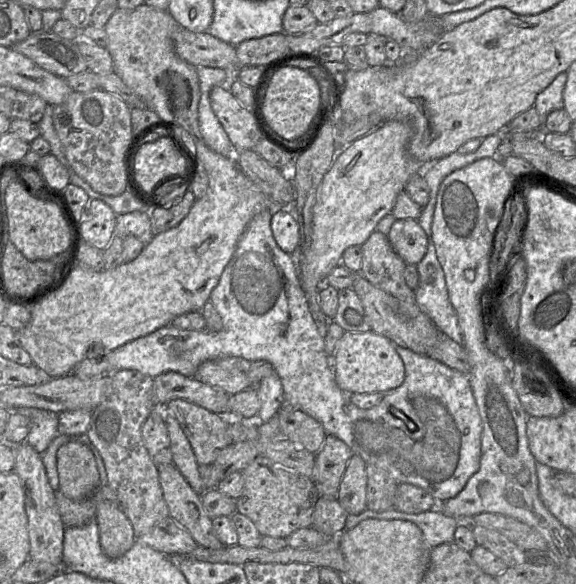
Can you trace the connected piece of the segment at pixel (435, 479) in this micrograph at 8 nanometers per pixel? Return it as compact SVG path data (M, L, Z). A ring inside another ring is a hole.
M266 209L252 218L246 230L239 239L232 258L224 268L218 284L210 294L209 301L212 302L215 309L222 318L223 327L220 331L214 332L207 330L206 328L204 330L182 330L173 326L172 324L166 325L146 336L137 338L116 348L113 351L108 352L106 356L107 361L110 364L110 373L121 369L137 370L145 375L155 378L162 373L174 371L187 377L194 377L198 367L207 360L223 357L241 357L250 362L257 360L267 361L271 363L275 373L279 376L282 383L284 400L288 405L288 407L283 407L282 409L299 409L313 417L322 424L327 435L333 435L345 442L350 447L353 454L359 455L366 464L372 464L380 469L387 471L389 475L397 482L397 484L408 483L420 487L431 494L437 502L443 502L456 496L464 488L468 479L479 469L481 457L482 420L471 389L468 374L464 374L455 369L452 369L428 356L417 354L408 348L395 345L396 351L401 357L405 367L405 378L403 383L395 389L391 389L386 392L380 392L384 394L382 401L377 406L374 406L370 409L361 409L351 403L350 395L352 394L347 394L341 390L336 383L331 357L328 356L325 351L323 334L320 332L310 312L306 295L301 287L294 261L290 254L280 249L274 239L270 226L272 214L273 209Z

